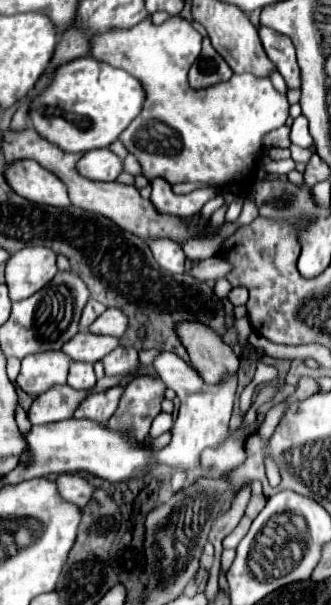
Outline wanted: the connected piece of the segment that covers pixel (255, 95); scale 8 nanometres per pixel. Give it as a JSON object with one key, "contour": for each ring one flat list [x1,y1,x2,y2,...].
{"contour":[[147,17,131,29,107,31,105,35,97,35,97,39,93,39,93,51,89,51,89,57,129,71,129,75,139,79,145,87,143,109,119,135,119,141,131,155,137,157,141,169,147,169,149,179,161,177,171,185,183,181,209,181,221,185,245,181,243,171,247,167,255,167,255,153,261,147,263,135,285,125,285,119,289,117,287,97,281,95,269,79,259,79,249,73,233,75,229,81,217,87,207,87,205,91,193,91,189,87,188,72,200,53,201,35,183,17,171,17,161,25,153,25]]}

